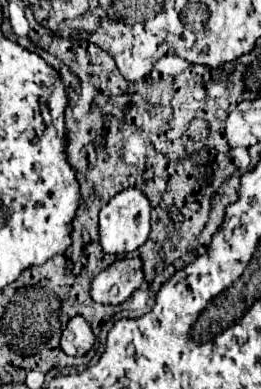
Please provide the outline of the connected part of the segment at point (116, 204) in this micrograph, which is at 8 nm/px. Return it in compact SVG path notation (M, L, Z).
M126 188L100 210L100 244L108 254L128 254L138 250L150 232L150 202L140 188Z

